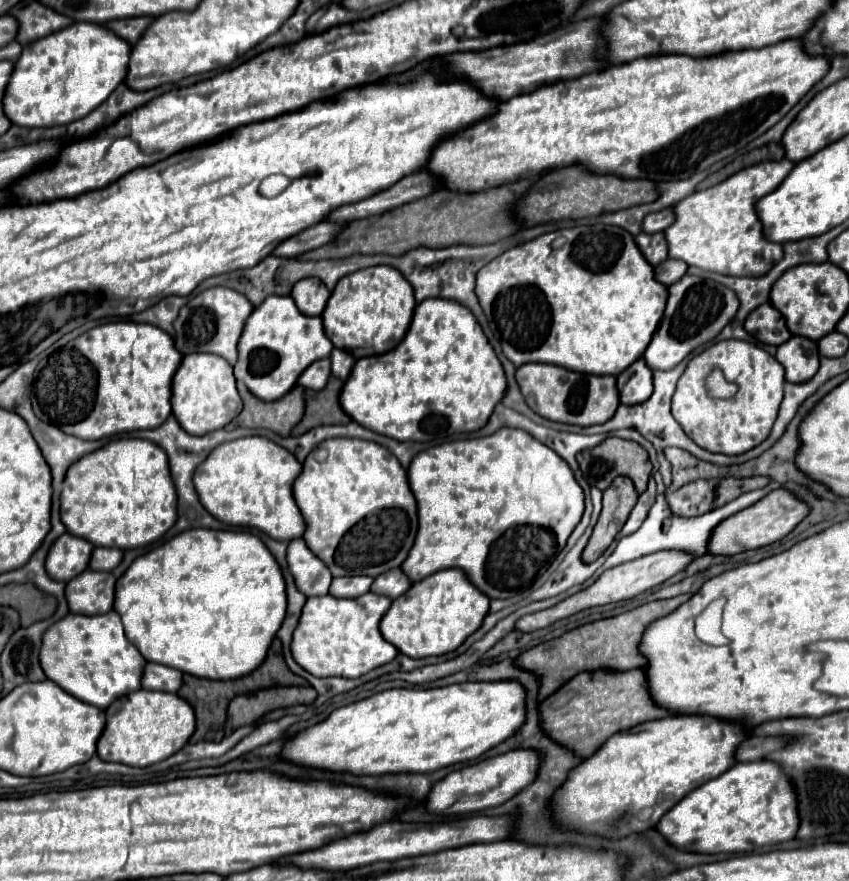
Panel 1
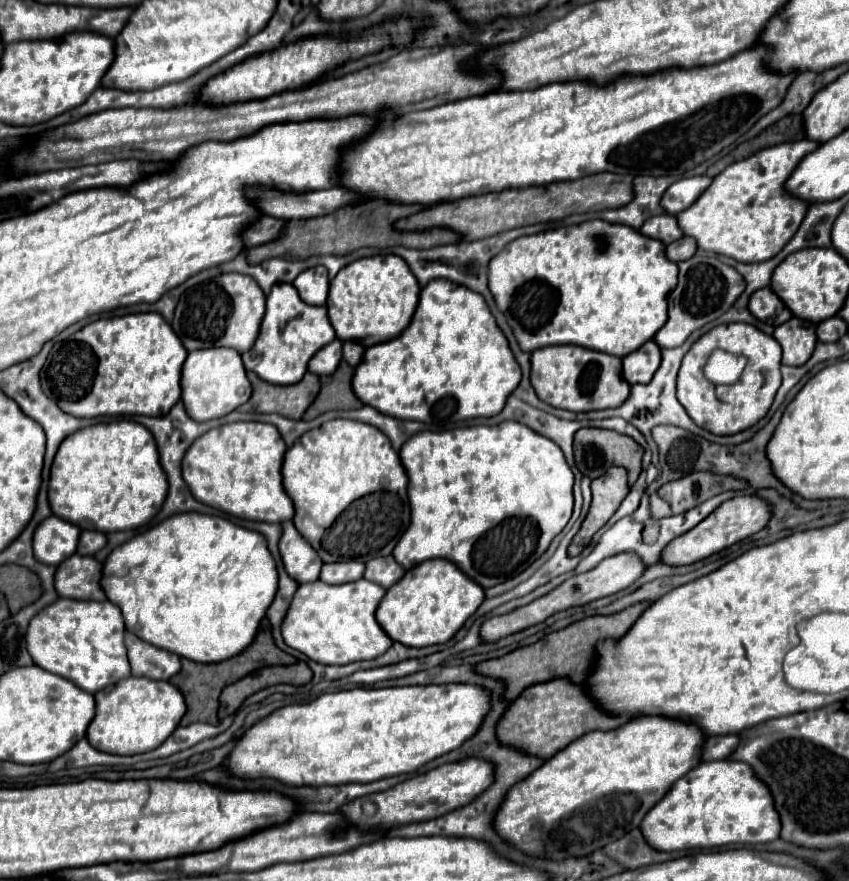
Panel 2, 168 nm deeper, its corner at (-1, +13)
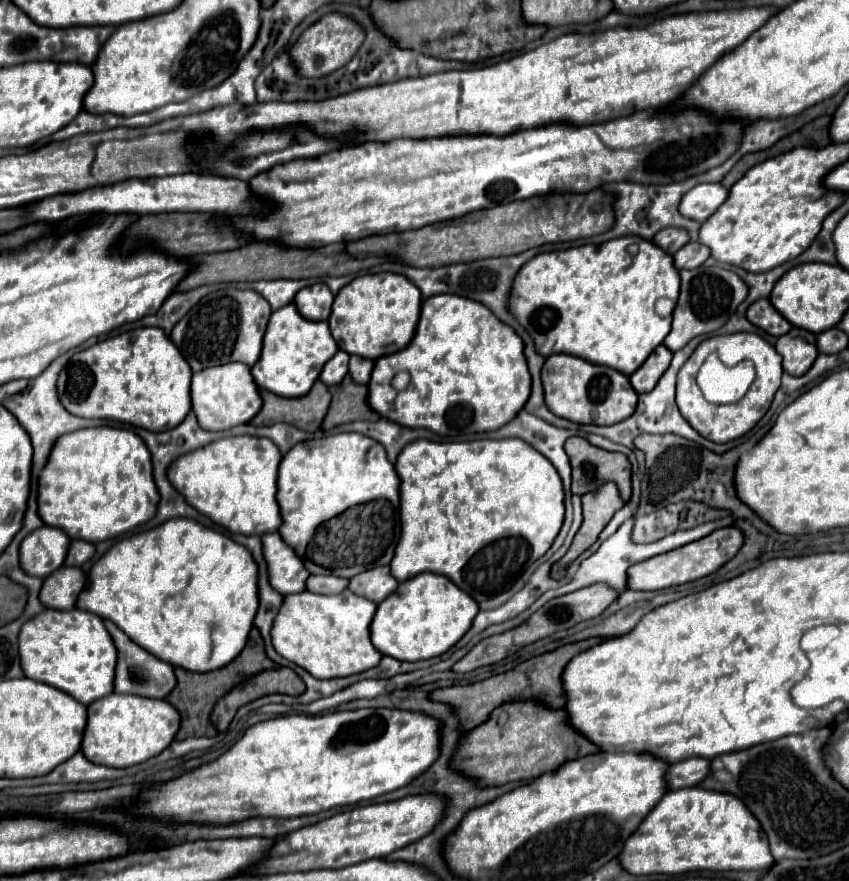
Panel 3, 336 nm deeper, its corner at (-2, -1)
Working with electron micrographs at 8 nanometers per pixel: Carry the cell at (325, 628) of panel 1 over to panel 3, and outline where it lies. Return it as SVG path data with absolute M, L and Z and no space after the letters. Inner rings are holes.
M303 591L297 595L285 595L281 611L271 629L275 651L287 661L307 669L317 679L347 677L363 673L379 665L383 655L373 647L369 639L369 625L377 605L351 593L317 595Z

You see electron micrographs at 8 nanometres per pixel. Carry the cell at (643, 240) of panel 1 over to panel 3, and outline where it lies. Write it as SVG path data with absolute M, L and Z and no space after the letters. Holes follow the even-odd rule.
M667 227L663 231L659 231L655 237L653 237L653 243L657 247L661 247L665 253L673 255L677 253L685 243L689 241L685 229L677 229L677 227Z

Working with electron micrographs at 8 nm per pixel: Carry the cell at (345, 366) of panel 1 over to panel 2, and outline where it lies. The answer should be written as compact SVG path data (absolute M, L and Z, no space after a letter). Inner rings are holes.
M346 341L344 343L344 361L352 367L356 367L360 361L362 361L362 355L364 355L364 347L354 343L354 341Z

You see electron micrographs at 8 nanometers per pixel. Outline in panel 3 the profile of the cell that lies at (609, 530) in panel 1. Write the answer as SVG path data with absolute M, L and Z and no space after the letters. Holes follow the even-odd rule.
M605 483L597 491L591 491L581 497L583 499L583 525L579 533L573 539L571 549L565 553L561 561L557 561L551 569L553 579L563 579L567 573L567 567L585 551L589 549L599 533L605 529L605 525L613 519L613 515L625 505L625 501L619 495L619 489L615 483Z

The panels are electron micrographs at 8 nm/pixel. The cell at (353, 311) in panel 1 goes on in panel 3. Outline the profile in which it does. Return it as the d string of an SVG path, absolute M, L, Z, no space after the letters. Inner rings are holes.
M363 275L353 279L337 293L329 317L329 327L339 349L347 351L349 355L379 359L409 345L419 321L419 313L421 293L405 275Z

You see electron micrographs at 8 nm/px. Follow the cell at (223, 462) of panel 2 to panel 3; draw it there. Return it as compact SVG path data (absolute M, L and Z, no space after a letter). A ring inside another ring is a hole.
M225 437L181 455L181 459L169 467L169 481L191 507L207 515L213 523L231 533L261 537L281 527L281 513L275 499L279 463L279 447L267 437Z

